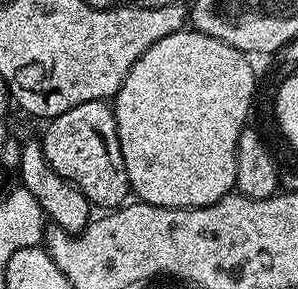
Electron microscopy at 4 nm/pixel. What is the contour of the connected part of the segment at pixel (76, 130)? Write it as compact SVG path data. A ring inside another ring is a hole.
M98 99L85 101L85 105L73 105L73 109L50 120L46 127L47 132L41 136L45 161L65 181L81 189L92 205L114 209L128 198L129 173L125 173L125 157L121 157L121 141L117 137L117 121L110 102Z

